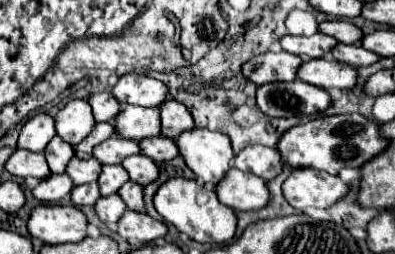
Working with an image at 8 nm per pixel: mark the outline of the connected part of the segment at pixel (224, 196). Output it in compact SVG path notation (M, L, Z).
M240 169L228 171L228 175L216 185L216 195L234 211L258 211L270 201L268 183Z

